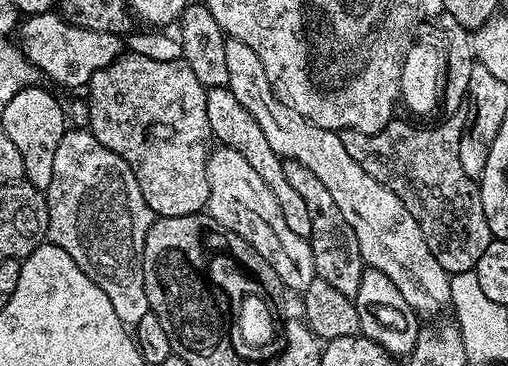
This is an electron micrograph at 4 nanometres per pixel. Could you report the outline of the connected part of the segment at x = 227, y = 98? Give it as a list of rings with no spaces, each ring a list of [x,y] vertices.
[[[210,87],[207,88],[207,92],[206,121],[210,121],[212,139],[217,144],[236,149],[238,153],[242,153],[242,157],[246,157],[250,169],[256,170],[258,177],[262,177],[262,181],[270,185],[270,193],[278,197],[278,205],[282,209],[282,217],[286,217],[286,225],[290,225],[290,229],[293,233],[298,233],[298,237],[311,240],[310,213],[306,210],[306,201],[302,201],[302,197],[298,197],[290,181],[286,181],[285,160],[276,155],[274,149],[270,149],[270,141],[266,141],[266,133],[262,133],[258,121],[250,117],[246,105],[241,105],[238,97],[234,97],[234,93],[227,87]]]

